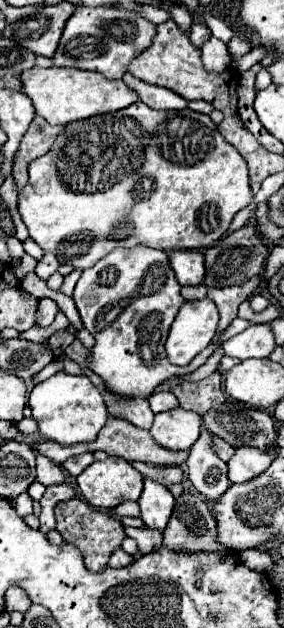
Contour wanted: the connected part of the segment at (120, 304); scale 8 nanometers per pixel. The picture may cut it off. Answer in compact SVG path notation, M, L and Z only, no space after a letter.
M135 246L133 250L117 248L117 250L109 252L105 258L101 258L93 268L87 268L81 274L81 278L75 286L75 292L73 292L73 300L81 314L83 328L89 330L95 338L89 368L103 380L105 388L111 394L121 396L121 398L149 398L161 382L165 382L171 376L192 373L207 361L218 346L227 342L227 338L233 338L235 334L243 332L249 326L247 320L235 318L220 338L213 340L189 365L173 366L165 354L165 336L169 332L169 324L175 320L181 304L185 302L181 298L179 290L181 290L181 286L175 280L175 274L169 266L167 254L161 250L149 250L145 246Z

